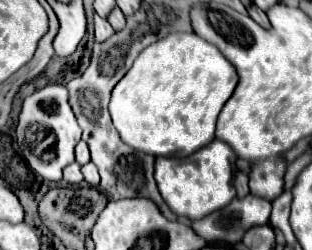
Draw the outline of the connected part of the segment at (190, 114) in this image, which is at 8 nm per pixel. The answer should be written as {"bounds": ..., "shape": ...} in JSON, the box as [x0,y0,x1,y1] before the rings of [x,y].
{"bounds":[109,32,237,156],"shape":[[[173,32],[153,44],[149,44],[133,62],[129,72],[117,82],[111,92],[109,114],[121,140],[135,150],[153,156],[189,156],[209,144],[215,136],[215,122],[237,86],[237,72],[231,62],[223,58],[223,54],[199,38],[193,32]]]}

